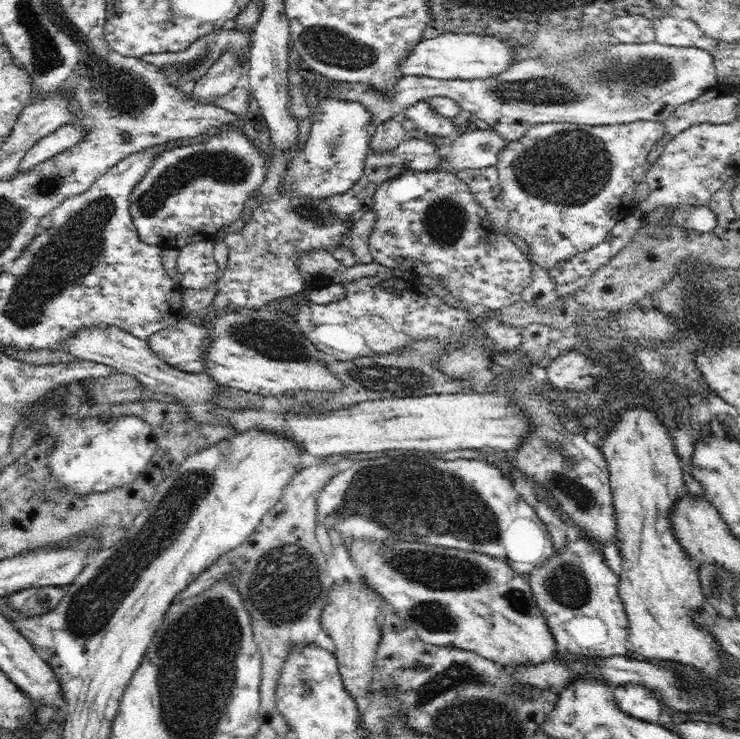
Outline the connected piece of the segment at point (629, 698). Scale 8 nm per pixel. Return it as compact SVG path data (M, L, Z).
M630 684L630 686L618 686L614 694L616 705L622 712L646 722L658 722L662 706L658 698L652 694L652 690L646 690L644 686L638 684Z

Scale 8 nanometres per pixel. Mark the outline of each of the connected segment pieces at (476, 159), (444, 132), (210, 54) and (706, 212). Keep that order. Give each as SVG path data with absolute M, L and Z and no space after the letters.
M492 128L461 129L460 136L449 148L444 149L438 170L456 175L460 170L468 168L496 166L498 155L506 145L507 141Z
M421 100L409 106L403 116L404 119L411 120L416 129L434 136L448 137L452 131L457 129L453 120L438 114L429 100Z
M231 25L225 26L219 31L214 31L206 36L198 38L193 44L187 47L187 50L179 52L164 52L159 54L148 54L143 57L144 61L158 67L158 69L164 72L170 85L181 87L188 82L197 81L201 76L206 74L210 66L222 57L222 54L226 52L232 52L237 54L236 59L240 63L248 62L250 47L252 46L252 29L251 30L239 30Z
M682 204L671 214L671 220L677 226L683 226L694 233L710 233L717 224L716 213L707 204Z

